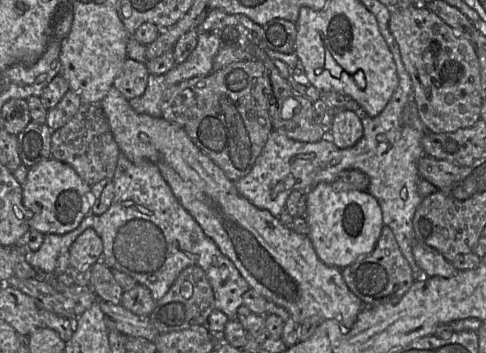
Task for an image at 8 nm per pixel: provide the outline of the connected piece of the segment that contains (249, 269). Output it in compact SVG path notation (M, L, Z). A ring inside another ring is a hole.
M114 86L99 105L108 119L121 153L133 163L153 163L159 168L178 202L193 217L204 234L216 244L220 252L235 265L253 290L267 301L286 309L299 325L305 321L320 324L325 320L337 320L346 328L353 326L358 314L367 306L349 290L341 275L341 269L320 261L307 236L284 227L277 217L267 210L257 208L243 197L234 183L193 143L180 125L163 117L136 112Z

